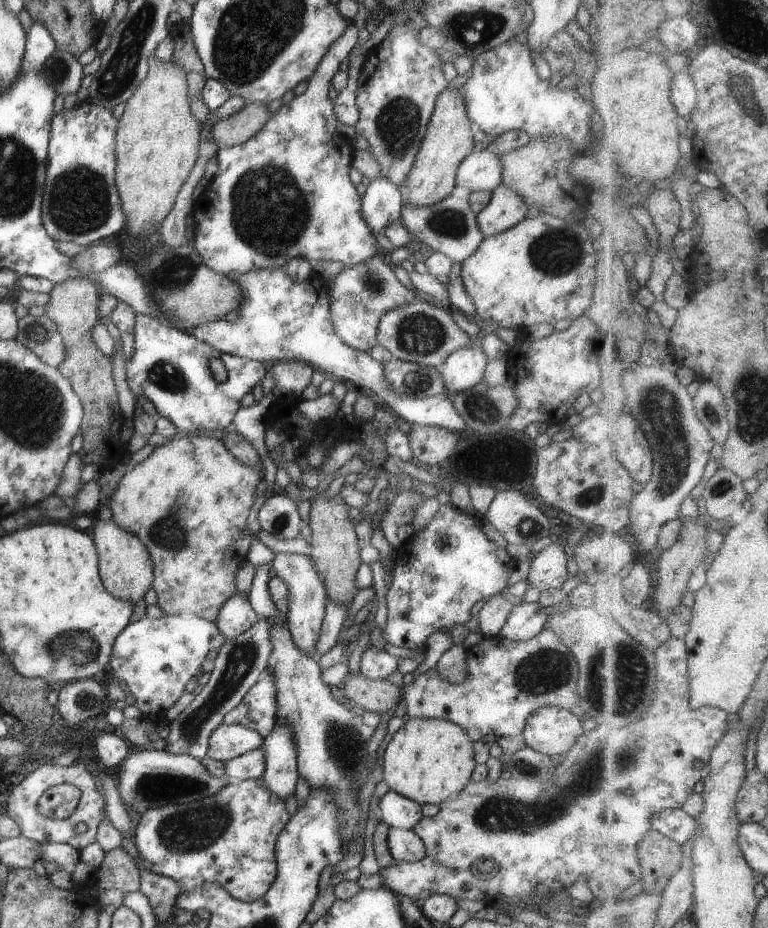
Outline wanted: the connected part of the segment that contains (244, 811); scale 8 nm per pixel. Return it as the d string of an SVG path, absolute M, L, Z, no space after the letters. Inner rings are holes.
M261 777L242 781L230 780L219 792L198 801L145 809L132 834L138 850L134 862L139 869L172 878L177 883L180 894L207 884L221 887L237 900L253 902L260 899L275 880L274 842L289 817L284 800L269 792Z

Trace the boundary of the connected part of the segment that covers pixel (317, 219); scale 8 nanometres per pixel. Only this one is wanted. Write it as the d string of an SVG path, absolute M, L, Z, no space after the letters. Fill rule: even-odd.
M353 22L334 40L334 43L324 52L319 64L315 67L313 74L307 80L307 85L303 94L293 97L288 104L281 105L261 126L260 129L243 141L241 144L233 145L219 149L216 152L216 173L205 188L205 191L193 202L193 217L196 223L196 231L192 247L199 254L202 264L213 272L222 274L227 278L234 280L234 277L247 271L256 271L257 269L276 269L288 260L300 257L305 259L311 266L318 260L338 260L345 267L357 264L369 257L380 254L380 248L375 241L374 234L370 232L365 224L361 212L361 199L355 191L355 186L349 180L349 167L352 162L353 143L345 135L340 135L335 131L335 115L332 109L332 103L327 99L327 90L329 90L330 80L337 70L337 66L343 58L347 58L351 48L357 43L357 30Z

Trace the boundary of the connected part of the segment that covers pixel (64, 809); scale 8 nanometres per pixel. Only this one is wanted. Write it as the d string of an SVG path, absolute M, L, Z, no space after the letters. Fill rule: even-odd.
M58 784L46 788L36 800L39 814L50 819L67 818L77 806L80 797L78 788L70 784Z

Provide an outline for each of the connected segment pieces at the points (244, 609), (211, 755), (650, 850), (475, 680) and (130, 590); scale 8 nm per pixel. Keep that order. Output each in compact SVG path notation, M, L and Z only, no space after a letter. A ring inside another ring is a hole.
M236 591L219 607L215 626L221 636L232 639L251 628L258 620L247 598Z
M223 723L217 725L209 735L205 759L225 762L243 752L257 748L262 743L262 736L243 725Z
M652 828L639 842L638 853L643 867L640 890L663 894L669 881L682 867L682 845Z
M549 629L541 632L526 641L508 641L499 636L482 638L475 646L465 649L465 662L467 664L467 678L461 684L451 684L443 680L434 668L428 669L408 685L401 687L403 704L405 704L405 718L418 719L436 718L448 720L459 725L470 738L470 741L480 741L485 734L493 734L496 738L501 736L517 736L522 734L527 717L543 705L556 706L562 709L575 710L579 700L576 691L578 666L571 651L562 640Z
M95 517L89 534L94 540L98 556L98 573L105 590L116 599L127 601L134 606L151 588L154 577L152 560L144 544L134 534L125 532L113 521L102 522Z

